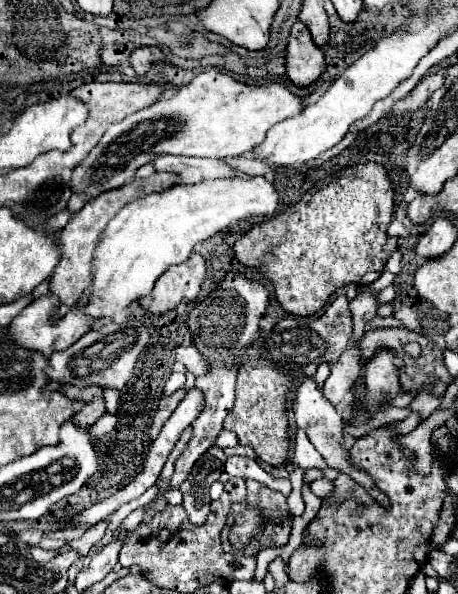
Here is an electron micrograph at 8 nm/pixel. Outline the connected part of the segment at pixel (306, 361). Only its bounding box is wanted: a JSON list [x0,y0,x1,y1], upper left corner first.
[225,296,353,466]

